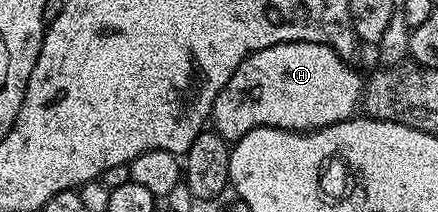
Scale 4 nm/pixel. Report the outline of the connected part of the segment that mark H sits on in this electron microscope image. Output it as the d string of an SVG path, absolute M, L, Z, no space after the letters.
M279 43L278 45L270 45L266 49L258 49L253 55L247 55L242 61L242 65L238 65L238 69L234 69L234 73L228 76L226 85L218 93L212 106L211 126L222 138L235 141L246 133L250 133L250 129L258 129L259 127L277 127L287 131L317 131L323 127L328 127L331 123L340 123L344 119L351 119L357 114L362 103L362 76L360 77L359 73L350 67L352 66L341 59L340 54L335 49L327 47L324 43Z

